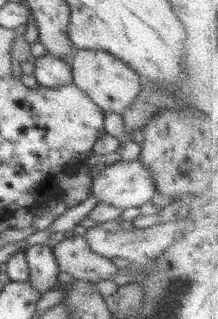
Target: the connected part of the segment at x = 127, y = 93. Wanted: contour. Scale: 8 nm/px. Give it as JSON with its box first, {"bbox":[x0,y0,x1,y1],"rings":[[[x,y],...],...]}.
{"bbox":[70,49,143,113],"rings":[[[76,49],[70,56],[70,64],[73,84],[85,92],[104,113],[124,113],[141,93],[143,80],[138,72],[110,52]]]}

